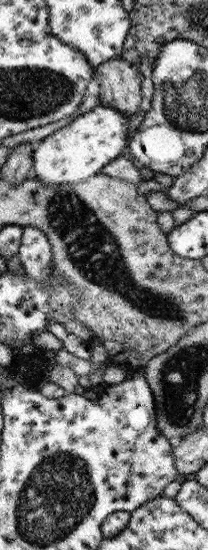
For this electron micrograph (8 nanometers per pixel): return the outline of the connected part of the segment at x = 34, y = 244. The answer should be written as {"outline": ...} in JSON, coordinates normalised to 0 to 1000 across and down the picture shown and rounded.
{"outline":[[[120,411],[101,418],[101,438],[82,455],[101,487],[173,516],[226,520],[245,447],[202,418]]]}

